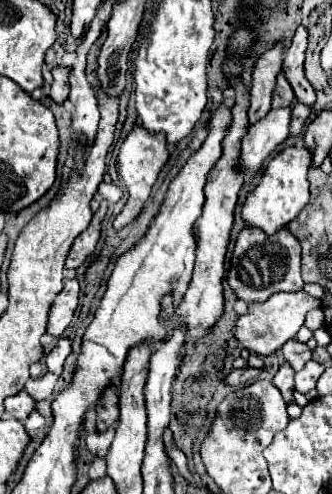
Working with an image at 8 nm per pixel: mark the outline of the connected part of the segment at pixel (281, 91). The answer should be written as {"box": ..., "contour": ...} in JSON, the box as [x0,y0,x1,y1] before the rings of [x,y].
{"box":[271,72,295,108],"contour":[[[283,72],[277,76],[277,86],[275,86],[275,90],[273,90],[273,102],[271,102],[271,106],[273,108],[279,108],[279,106],[289,106],[289,104],[293,104],[295,102],[295,96],[293,96],[293,92],[291,92],[291,86],[289,86],[289,82],[285,80],[285,76],[283,76]]]}

